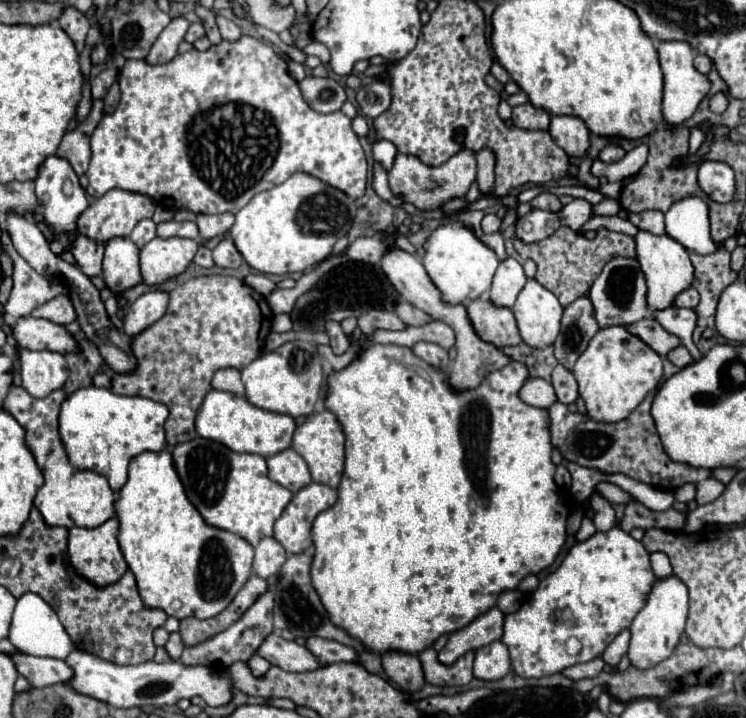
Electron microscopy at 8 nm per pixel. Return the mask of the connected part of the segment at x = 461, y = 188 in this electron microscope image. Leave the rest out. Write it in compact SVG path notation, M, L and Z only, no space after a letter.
M467 149L453 155L441 167L429 167L417 161L417 157L413 155L399 153L393 169L389 171L389 189L395 197L415 205L419 211L437 211L437 209L443 209L443 205L451 199L463 199L475 181L475 173L477 173L475 153L469 153Z

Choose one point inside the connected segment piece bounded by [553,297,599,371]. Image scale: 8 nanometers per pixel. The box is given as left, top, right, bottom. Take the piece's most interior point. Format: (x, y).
(577, 326)

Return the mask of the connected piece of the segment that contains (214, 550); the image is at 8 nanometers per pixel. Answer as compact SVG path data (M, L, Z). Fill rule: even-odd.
M163 449L159 453L147 451L131 461L129 481L119 491L115 511L119 519L119 547L137 579L137 589L145 607L163 609L169 617L177 619L209 619L227 609L227 605L251 577L253 547L239 535L211 527L203 521L203 517L185 497L185 489L177 477L169 449Z

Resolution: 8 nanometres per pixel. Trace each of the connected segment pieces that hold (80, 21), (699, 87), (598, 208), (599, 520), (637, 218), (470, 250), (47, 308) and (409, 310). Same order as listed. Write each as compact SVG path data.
M67 7L61 17L59 17L59 25L61 29L71 37L71 41L75 43L77 53L81 53L85 49L85 39L87 39L87 17L83 13L79 13L73 7Z
M661 41L657 47L661 69L663 69L663 117L671 125L683 125L687 119L691 119L703 101L703 97L709 91L709 79L693 67L693 49L689 43L683 41Z
M605 197L605 201L593 205L591 209L593 209L593 215L617 215L617 211L619 211L621 207L619 207L619 203L617 203L615 199Z
M593 493L591 495L591 509L593 509L593 523L597 527L597 531L609 531L615 525L615 511L611 507L611 503L601 495L601 493Z
M645 211L645 213L637 213L637 215L629 215L629 221L641 231L647 231L647 233L653 233L653 235L665 235L663 213Z
M449 223L433 231L431 239L425 243L425 257L423 267L433 281L433 285L441 291L441 299L447 305L465 305L477 297L485 297L491 289L491 281L495 269L499 265L497 255L483 245L467 227L461 223Z
M63 293L51 301L47 301L45 305L33 309L31 313L33 317L41 317L41 319L47 319L47 321L53 321L53 323L59 323L59 325L67 325L71 321L75 321L75 309L73 309L73 303L71 299Z
M399 303L395 311L405 321L405 325L427 325L427 323L435 321L431 315L427 315L425 311L421 311L409 303Z

